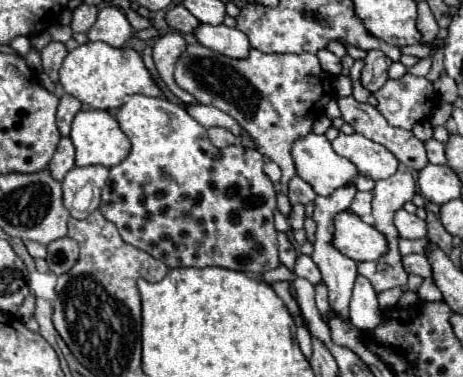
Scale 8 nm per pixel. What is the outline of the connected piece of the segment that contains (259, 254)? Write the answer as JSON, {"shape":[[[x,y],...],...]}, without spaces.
{"shape":[[[131,95],[119,109],[117,121],[133,147],[125,161],[111,167],[99,211],[119,229],[125,243],[147,251],[167,267],[219,265],[253,275],[281,267],[277,229],[273,221],[277,211],[277,193],[273,181],[263,171],[265,157],[259,155],[257,149],[241,143],[227,145],[223,149],[215,147],[207,137],[207,129],[183,107],[167,101],[165,97]]]}

